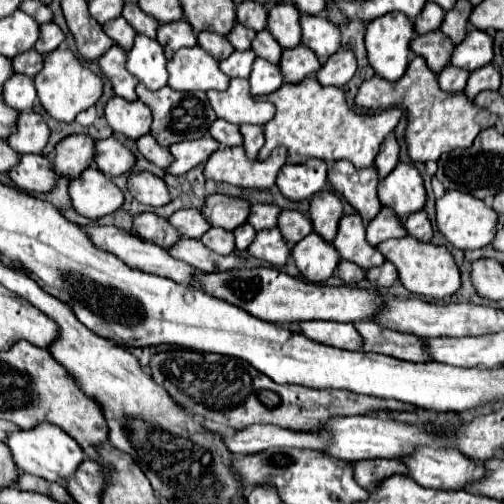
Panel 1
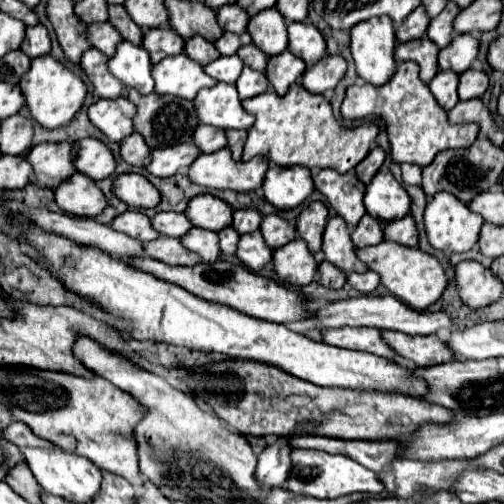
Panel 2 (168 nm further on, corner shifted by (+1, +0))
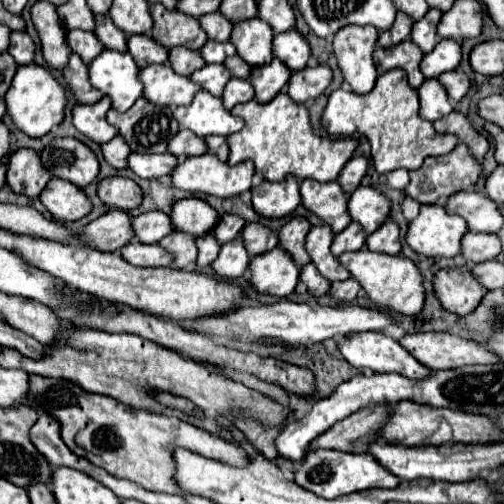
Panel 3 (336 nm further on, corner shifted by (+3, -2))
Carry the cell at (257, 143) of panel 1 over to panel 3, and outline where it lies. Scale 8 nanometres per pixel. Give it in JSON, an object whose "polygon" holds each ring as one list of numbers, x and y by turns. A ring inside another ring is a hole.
{"polygon":[[212,135,206,139,208,147,210,147,210,153,218,155,218,159,222,161,228,161,228,155,230,155,230,147,226,143,226,137,218,137,218,135]]}

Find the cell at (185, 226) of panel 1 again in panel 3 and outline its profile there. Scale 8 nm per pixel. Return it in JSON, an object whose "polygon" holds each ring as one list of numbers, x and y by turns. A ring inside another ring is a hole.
{"polygon":[[148,211,138,217,132,217,132,227,136,233,136,239,142,243,158,243,168,233,174,231,174,225,170,217,162,211]]}

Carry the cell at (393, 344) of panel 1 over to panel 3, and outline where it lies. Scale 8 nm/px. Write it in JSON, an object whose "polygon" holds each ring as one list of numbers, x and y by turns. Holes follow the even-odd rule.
{"polygon":[[414,333,404,335,398,343,432,371,498,361,496,355,488,355,476,341,460,339,450,333]]}

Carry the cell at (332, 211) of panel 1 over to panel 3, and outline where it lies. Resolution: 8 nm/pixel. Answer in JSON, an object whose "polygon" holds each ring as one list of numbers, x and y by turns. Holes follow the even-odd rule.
{"polygon":[[292,217,278,233,280,247,286,249,292,255,292,259,298,265,298,269,302,269,304,265,308,265,312,261,308,251,306,251,306,247,304,247,310,227,312,225,310,225,310,221,306,217]]}

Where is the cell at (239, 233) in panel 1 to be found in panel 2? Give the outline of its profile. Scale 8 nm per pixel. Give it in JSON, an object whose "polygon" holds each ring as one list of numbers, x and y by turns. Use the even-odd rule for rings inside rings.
{"polygon":[[226,227,222,231,218,231,218,245,220,245,220,251,222,255,234,255,236,253,236,243,238,243,238,233,232,229,232,227]]}

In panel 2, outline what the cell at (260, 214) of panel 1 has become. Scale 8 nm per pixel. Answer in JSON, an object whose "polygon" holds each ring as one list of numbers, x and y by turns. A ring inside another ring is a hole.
{"polygon":[[238,209,232,213,232,227,244,235,244,233,252,233,260,227,262,215,256,209]]}

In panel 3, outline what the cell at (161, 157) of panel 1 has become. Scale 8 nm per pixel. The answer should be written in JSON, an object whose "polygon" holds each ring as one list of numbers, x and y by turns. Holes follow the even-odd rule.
{"polygon":[[116,135,112,141,102,145,102,153,104,159,116,167,116,169,126,169,128,167,128,155,130,155,130,147,128,143,124,143,122,135]]}

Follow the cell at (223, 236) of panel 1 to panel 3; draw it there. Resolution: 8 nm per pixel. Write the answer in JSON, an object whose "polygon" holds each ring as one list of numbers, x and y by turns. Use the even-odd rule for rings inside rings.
{"polygon":[[174,231,166,235,160,245,168,247,176,255,174,267,176,269,194,269,196,267,196,257,198,257,198,247,196,247,196,237,190,233]]}

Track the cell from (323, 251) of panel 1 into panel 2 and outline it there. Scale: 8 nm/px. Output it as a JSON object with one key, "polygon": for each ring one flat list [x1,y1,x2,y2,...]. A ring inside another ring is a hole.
{"polygon":[[294,239,284,247,278,247,272,253,274,273,294,287,308,285,318,269,318,263,306,249,306,243,302,239]]}

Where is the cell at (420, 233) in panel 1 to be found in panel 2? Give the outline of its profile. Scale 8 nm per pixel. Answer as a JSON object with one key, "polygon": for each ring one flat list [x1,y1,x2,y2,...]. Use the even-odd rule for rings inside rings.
{"polygon":[[406,215,398,221,388,221,384,225,384,241,394,241,404,247,416,247,418,245,418,231,416,231,414,219,410,215]]}

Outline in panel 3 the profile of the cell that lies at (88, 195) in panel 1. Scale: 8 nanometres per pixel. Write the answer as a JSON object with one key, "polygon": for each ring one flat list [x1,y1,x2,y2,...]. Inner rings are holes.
{"polygon":[[54,177,40,195,42,205,60,221,76,221,86,217,92,211,92,203,86,193,74,183]]}

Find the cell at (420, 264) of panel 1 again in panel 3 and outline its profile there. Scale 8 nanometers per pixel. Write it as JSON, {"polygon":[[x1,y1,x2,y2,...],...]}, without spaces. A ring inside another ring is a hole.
{"polygon":[[360,249,354,253,344,253,338,257,338,261,352,273,354,279,362,283,364,293,376,303,386,309,394,309,402,315,416,315,424,307,426,289,424,289,424,277,414,261,410,261,404,255,386,255,386,253,374,253,370,249]]}

